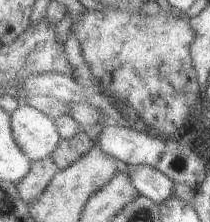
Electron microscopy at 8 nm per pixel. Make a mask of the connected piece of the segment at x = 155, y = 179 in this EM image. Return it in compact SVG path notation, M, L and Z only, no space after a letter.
M124 165L121 169L131 174L132 181L143 196L150 198L158 205L164 204L166 200L173 198L177 184L166 174L149 165Z

